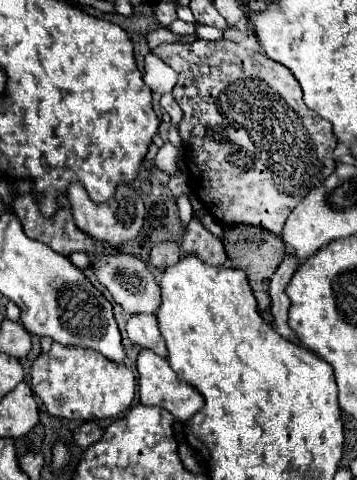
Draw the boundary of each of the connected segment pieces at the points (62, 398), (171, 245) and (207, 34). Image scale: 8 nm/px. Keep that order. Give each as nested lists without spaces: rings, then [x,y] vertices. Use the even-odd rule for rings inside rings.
[[[53,344],[49,352],[39,354],[39,358],[33,362],[33,368],[31,368],[31,384],[33,384],[33,390],[37,392],[37,396],[43,400],[47,412],[53,416],[59,416],[59,418],[67,418],[67,420],[93,422],[93,420],[117,418],[131,408],[131,402],[135,398],[135,376],[129,368],[107,360],[105,356],[101,356],[95,350],[61,346],[61,344]]]
[[[163,240],[153,246],[149,264],[157,266],[157,268],[167,268],[167,266],[175,264],[175,260],[179,260],[179,258],[181,258],[179,244],[175,240]]]
[[[197,26],[197,32],[195,32],[199,38],[205,38],[205,40],[221,40],[223,38],[223,32],[217,30],[217,28],[211,28],[211,26]]]

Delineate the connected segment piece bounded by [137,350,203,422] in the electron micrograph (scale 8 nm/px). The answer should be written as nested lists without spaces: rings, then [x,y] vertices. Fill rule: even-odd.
[[[141,350],[139,360],[137,360],[137,370],[139,370],[139,398],[145,406],[165,408],[179,422],[187,422],[201,410],[203,396],[199,392],[195,392],[195,388],[191,384],[177,378],[177,374],[171,370],[167,358],[157,356],[153,350]]]

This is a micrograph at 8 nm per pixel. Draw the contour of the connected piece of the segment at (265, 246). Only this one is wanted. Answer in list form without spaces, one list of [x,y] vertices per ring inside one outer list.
[[[233,224],[233,226],[223,226],[223,244],[227,248],[227,256],[229,256],[229,264],[233,268],[241,268],[247,272],[249,276],[249,284],[253,288],[253,294],[259,302],[259,312],[265,312],[271,306],[271,298],[269,298],[269,280],[275,274],[275,270],[279,268],[279,264],[285,258],[285,242],[281,240],[281,236],[271,234],[265,228],[259,226],[249,226],[249,224]]]

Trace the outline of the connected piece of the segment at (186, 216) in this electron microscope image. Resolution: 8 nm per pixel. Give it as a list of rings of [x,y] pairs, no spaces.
[[[181,196],[177,198],[177,206],[179,206],[179,214],[181,214],[181,224],[183,228],[189,224],[189,220],[193,218],[193,208],[191,208],[191,202],[187,196]]]

